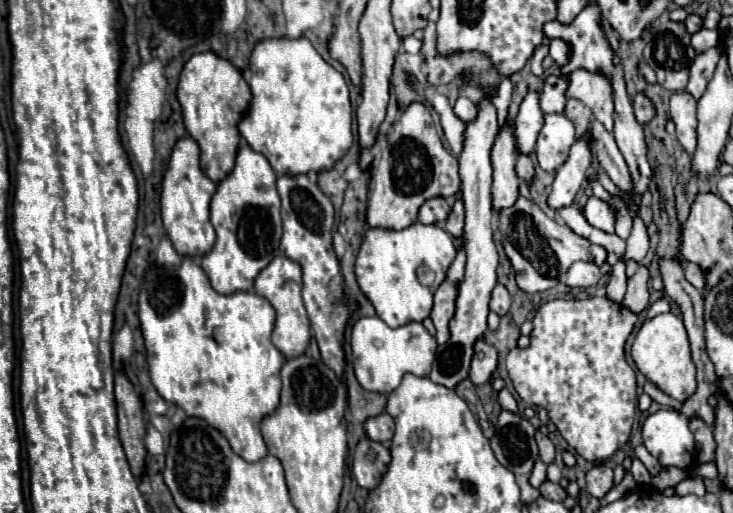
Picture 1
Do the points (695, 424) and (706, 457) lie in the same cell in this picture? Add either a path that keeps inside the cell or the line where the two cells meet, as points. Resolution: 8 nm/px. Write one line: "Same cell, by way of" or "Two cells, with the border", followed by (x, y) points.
Same cell, by way of (703, 428)

